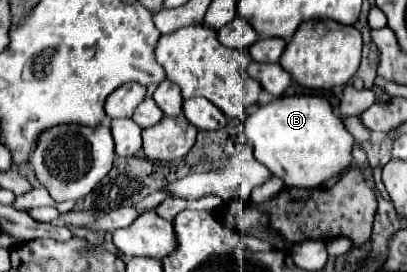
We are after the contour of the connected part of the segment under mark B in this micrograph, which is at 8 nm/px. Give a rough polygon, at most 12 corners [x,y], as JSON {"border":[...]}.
{"border":[[323,96],[249,114],[255,158],[291,188],[353,166],[355,140]]}

